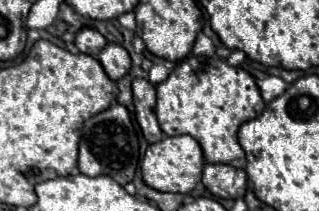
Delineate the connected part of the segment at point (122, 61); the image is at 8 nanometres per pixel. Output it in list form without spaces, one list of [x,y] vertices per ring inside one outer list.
[[[107,44],[99,54],[99,62],[111,80],[123,78],[131,68],[131,58],[127,50],[119,44]]]

